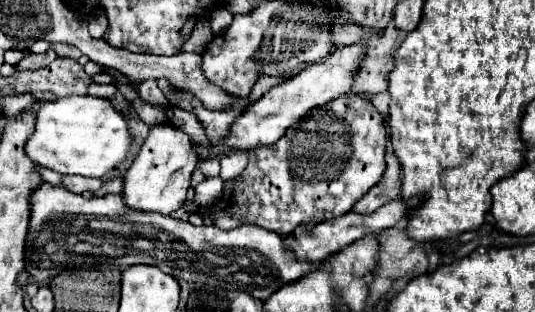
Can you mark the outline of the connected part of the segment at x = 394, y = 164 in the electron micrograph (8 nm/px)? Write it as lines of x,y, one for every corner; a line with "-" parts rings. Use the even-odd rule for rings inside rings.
390,141
386,143
386,171
382,179
356,203
356,213
374,213
384,203
396,199
402,191
402,177
400,177
400,159
396,157

